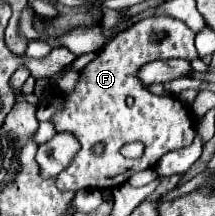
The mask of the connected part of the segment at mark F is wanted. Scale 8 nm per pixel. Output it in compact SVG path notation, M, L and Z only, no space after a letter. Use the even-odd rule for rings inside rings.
M153 16L137 22L135 26L117 34L115 40L103 48L93 62L89 62L83 70L81 84L65 96L63 112L53 116L57 132L71 132L81 142L81 150L73 158L73 164L65 168L57 176L59 190L81 190L81 188L115 188L129 180L131 174L155 168L163 154L171 150L185 148L193 142L195 130L189 108L173 96L155 96L151 94L143 82L137 80L137 70L153 60L197 58L195 50L195 32L177 18ZM151 32L163 32L165 38L161 42L151 40ZM127 96L133 96L133 106L127 106ZM135 140L147 140L145 154L141 158L129 160L121 156L121 148ZM103 144L103 152L95 154L93 148Z

